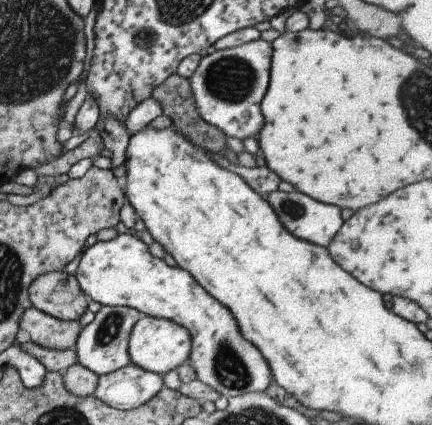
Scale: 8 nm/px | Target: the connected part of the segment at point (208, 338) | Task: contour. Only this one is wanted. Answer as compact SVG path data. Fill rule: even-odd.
M125 233L116 234L107 242L94 243L82 250L74 276L81 292L101 306L131 307L143 315L183 326L191 336L187 361L195 378L217 394L236 397L264 392L270 386L273 378L267 362L257 348L239 334L231 312L209 296L185 270L151 256L141 239Z

